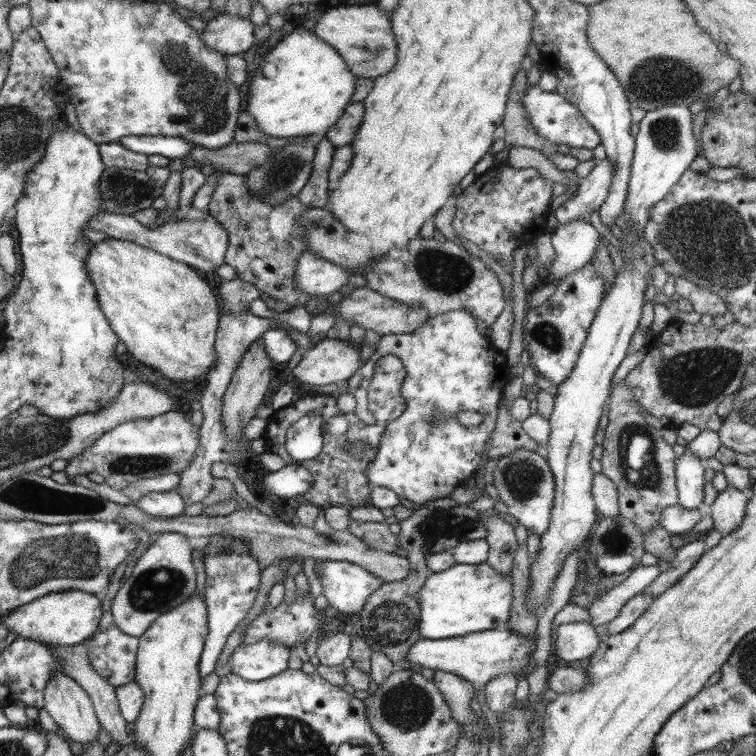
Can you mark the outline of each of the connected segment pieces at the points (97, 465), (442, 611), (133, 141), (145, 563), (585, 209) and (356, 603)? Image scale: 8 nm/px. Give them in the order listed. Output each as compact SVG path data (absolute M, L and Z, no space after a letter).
M169 411L147 419L135 419L113 427L97 438L81 454L69 459L64 468L67 476L99 474L107 486L121 490L137 480L162 474L179 474L193 461L199 448L199 426L193 426L189 413Z
M486 562L453 564L447 570L429 574L415 593L419 604L419 634L423 639L437 640L465 636L472 632L493 630L510 618L514 588L511 576L501 576Z
M123 136L118 141L123 148L145 156L161 155L169 161L189 156L189 151L197 144L187 142L177 136Z
M161 533L137 559L131 575L120 583L110 604L112 622L129 636L140 637L167 610L185 602L196 589L196 574L191 562L191 547L186 538L174 533Z
M609 158L596 162L584 178L578 179L575 197L567 199L552 212L557 225L563 226L575 218L586 218L589 212L598 210L607 198L614 176L615 168Z
M316 560L314 574L319 574L328 607L352 615L360 614L367 597L385 582L361 566L345 561Z

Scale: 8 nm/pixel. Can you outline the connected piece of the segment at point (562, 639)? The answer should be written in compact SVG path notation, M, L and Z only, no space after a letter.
M588 622L563 623L552 635L553 660L581 660L589 658L599 646L597 629Z

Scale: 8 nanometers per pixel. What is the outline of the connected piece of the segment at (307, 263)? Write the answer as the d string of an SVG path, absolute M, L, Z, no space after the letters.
M305 250L296 264L294 288L309 297L331 294L345 287L348 275L338 265Z

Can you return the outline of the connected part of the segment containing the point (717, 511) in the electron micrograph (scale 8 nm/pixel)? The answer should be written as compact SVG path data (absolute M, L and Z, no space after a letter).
M727 485L723 491L719 491L707 511L712 518L712 529L722 536L736 530L743 520L748 499L747 492L735 490L733 486Z

